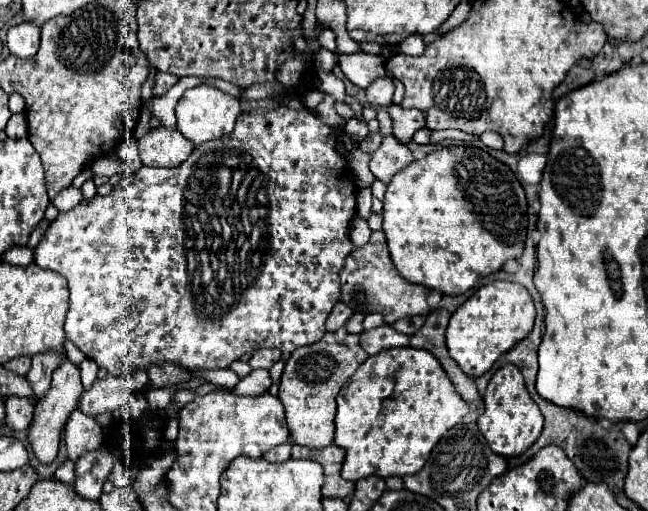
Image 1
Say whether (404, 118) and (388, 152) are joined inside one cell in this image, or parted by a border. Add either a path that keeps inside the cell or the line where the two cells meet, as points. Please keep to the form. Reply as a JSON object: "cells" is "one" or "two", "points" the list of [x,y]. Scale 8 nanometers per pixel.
{"cells":"two","points":[[387,108],[387,111],[389,112],[389,115],[392,119],[392,130],[394,131],[395,137],[399,141],[402,141],[403,143],[407,144]]}

